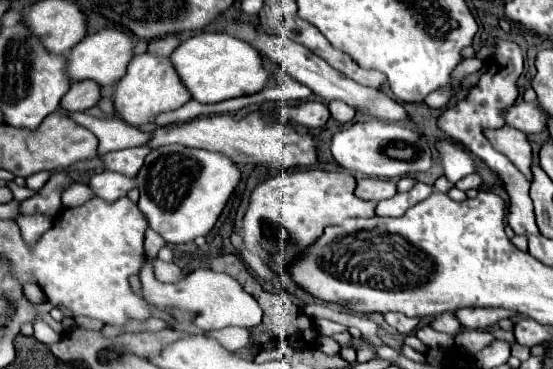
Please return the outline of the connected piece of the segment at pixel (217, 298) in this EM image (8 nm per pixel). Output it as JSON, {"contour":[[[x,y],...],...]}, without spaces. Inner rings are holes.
{"contour":[[[148,262],[144,270],[140,272],[144,296],[148,302],[166,308],[176,320],[186,324],[186,312],[192,314],[190,324],[198,330],[220,330],[226,326],[240,326],[240,328],[252,328],[258,326],[262,320],[262,308],[250,296],[232,276],[220,274],[214,270],[194,270],[188,274],[184,280],[174,282],[174,284],[164,284],[156,282],[152,264]]]}

